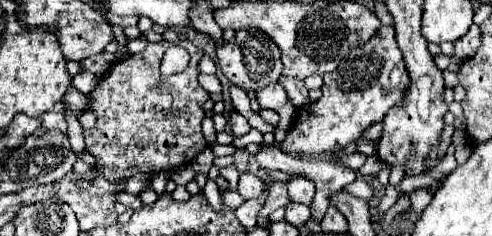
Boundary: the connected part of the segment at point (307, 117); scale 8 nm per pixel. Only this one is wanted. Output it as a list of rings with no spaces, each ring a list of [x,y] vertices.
[[[382,25],[370,41],[350,51],[334,71],[324,75],[324,95],[312,105],[308,103],[296,111],[292,129],[286,133],[286,139],[276,145],[286,153],[302,157],[334,155],[346,145],[358,141],[362,131],[372,123],[382,121],[388,109],[402,101],[402,91],[408,83],[410,79],[394,37],[394,27]]]

